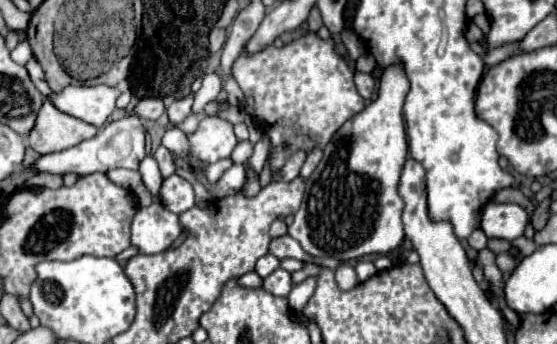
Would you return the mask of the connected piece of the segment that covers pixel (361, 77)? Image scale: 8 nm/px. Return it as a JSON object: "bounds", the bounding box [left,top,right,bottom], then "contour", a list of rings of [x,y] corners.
{"bounds":[356,72,374,98],"contour":[[[356,72],[356,88],[360,92],[362,98],[370,98],[372,92],[374,92],[374,78],[368,76],[368,74],[362,74],[362,72]]]}

